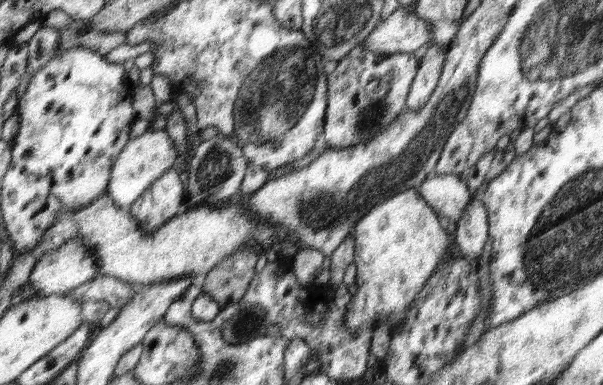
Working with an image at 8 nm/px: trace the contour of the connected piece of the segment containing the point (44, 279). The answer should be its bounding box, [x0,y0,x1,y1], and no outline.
[29,237,97,296]

